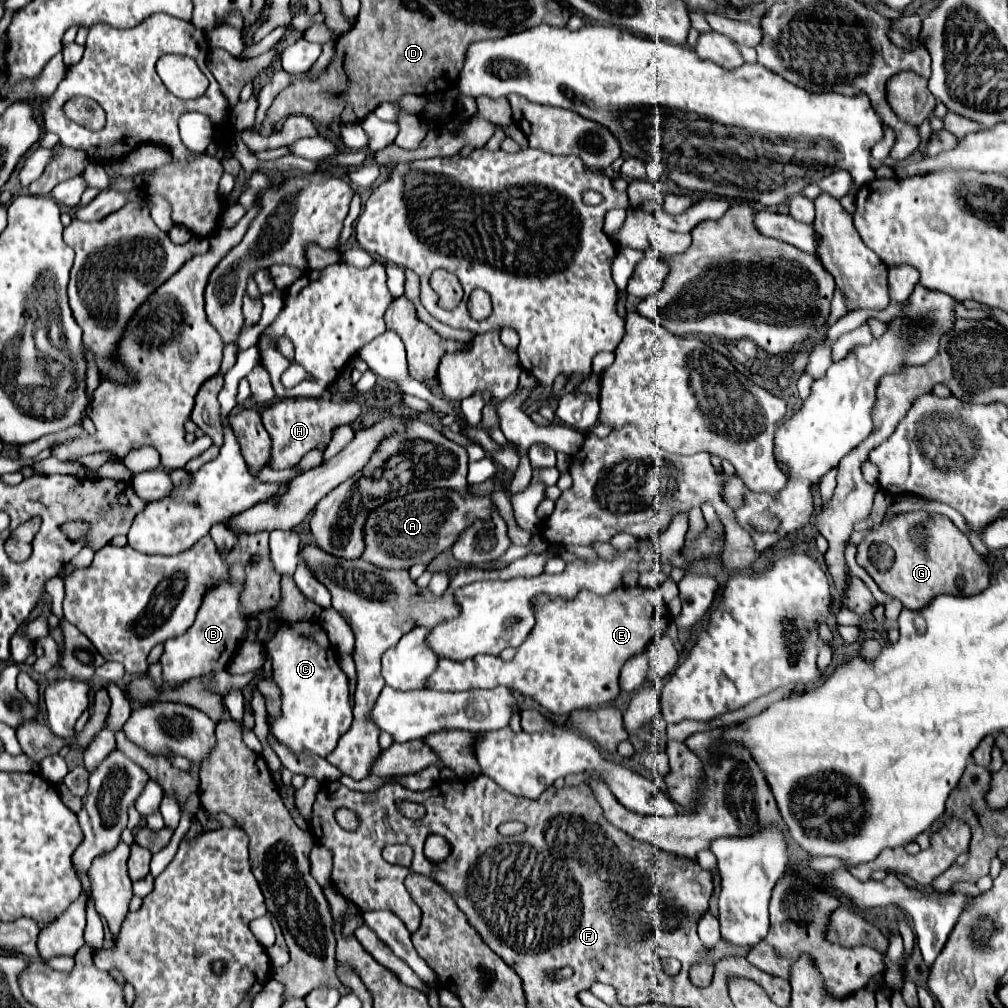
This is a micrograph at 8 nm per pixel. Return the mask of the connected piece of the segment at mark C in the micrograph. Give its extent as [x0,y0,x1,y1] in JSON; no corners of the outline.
[265,622,353,756]

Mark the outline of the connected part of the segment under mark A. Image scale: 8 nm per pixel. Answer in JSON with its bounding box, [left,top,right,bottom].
[361,478,501,570]

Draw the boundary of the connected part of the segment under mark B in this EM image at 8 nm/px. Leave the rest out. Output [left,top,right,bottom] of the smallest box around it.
[161,566,247,688]

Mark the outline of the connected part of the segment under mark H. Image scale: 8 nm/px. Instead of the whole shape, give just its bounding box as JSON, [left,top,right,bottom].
[263,398,361,470]

